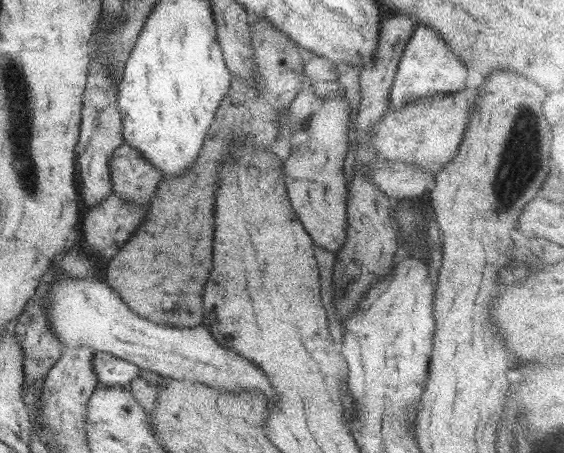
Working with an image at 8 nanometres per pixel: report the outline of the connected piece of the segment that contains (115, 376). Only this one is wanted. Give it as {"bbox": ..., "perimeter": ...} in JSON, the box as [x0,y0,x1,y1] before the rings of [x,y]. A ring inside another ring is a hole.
{"bbox":[91,352,140,386],"perimeter":[[[97,352],[91,360],[93,371],[98,377],[98,386],[128,386],[139,377],[140,368],[135,364],[120,360],[111,354]]]}

